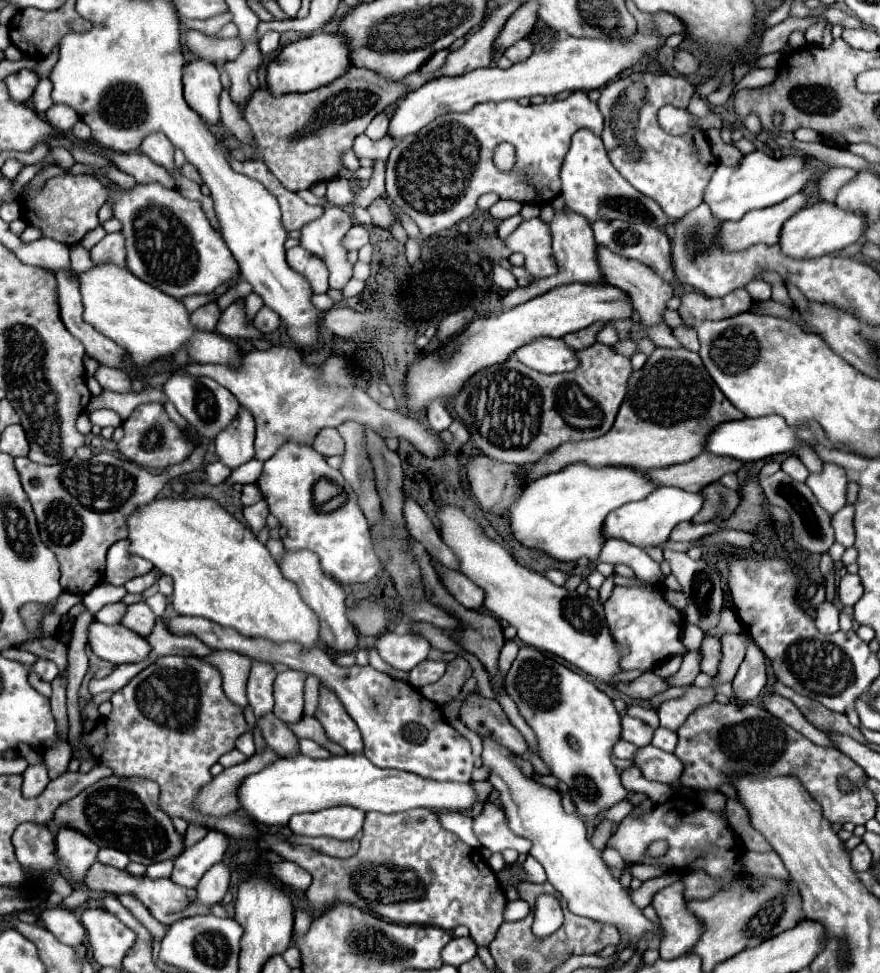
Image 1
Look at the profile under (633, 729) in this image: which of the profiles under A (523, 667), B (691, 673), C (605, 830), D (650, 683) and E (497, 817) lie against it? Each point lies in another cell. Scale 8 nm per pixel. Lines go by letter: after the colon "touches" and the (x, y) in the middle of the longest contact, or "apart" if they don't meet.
A: touches (621, 728)
B: apart
C: apart
D: apart
E: apart

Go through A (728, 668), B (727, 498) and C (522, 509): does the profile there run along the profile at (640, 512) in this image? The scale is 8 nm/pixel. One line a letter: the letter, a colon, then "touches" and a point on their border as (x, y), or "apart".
A: apart
B: touches (701, 506)
C: touches (619, 507)

